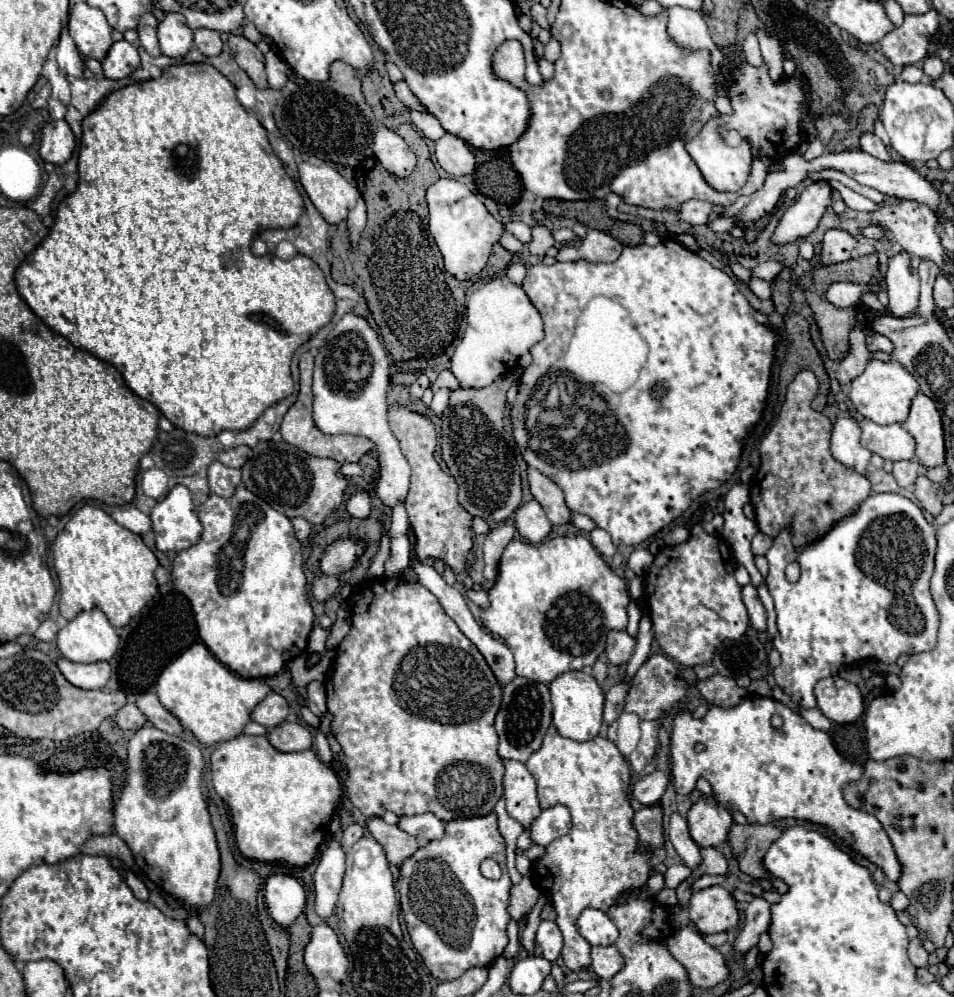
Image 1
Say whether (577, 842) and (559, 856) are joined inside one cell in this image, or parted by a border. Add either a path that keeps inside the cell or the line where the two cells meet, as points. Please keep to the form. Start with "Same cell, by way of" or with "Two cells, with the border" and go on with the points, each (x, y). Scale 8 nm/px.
Same cell, by way of (573, 846)

